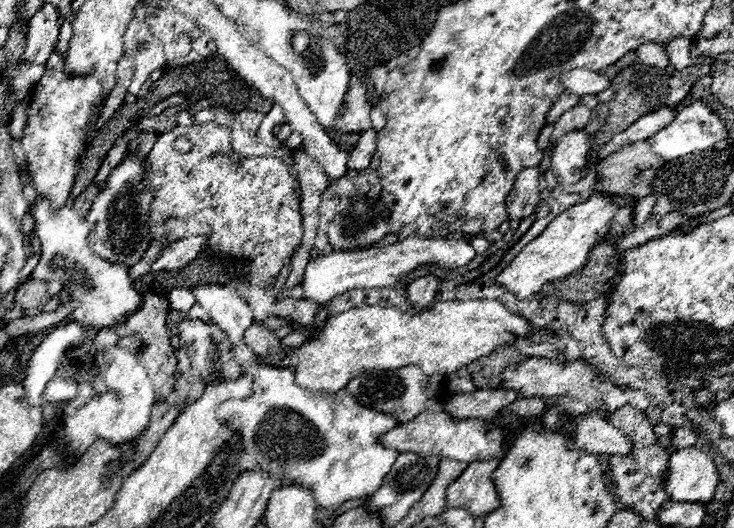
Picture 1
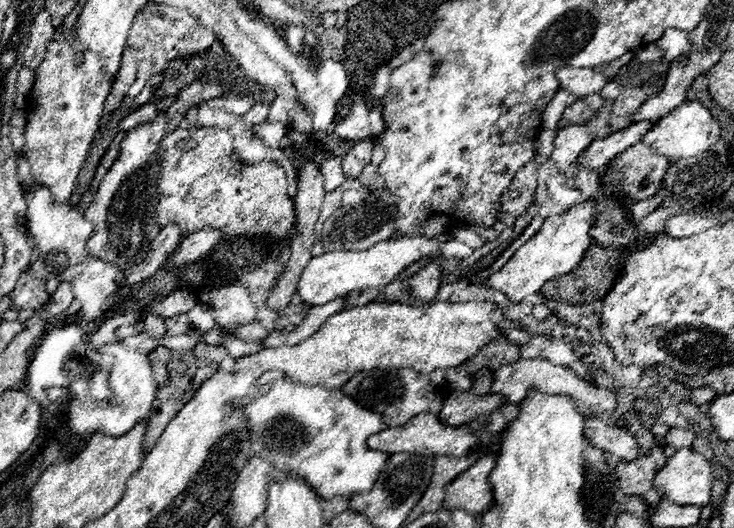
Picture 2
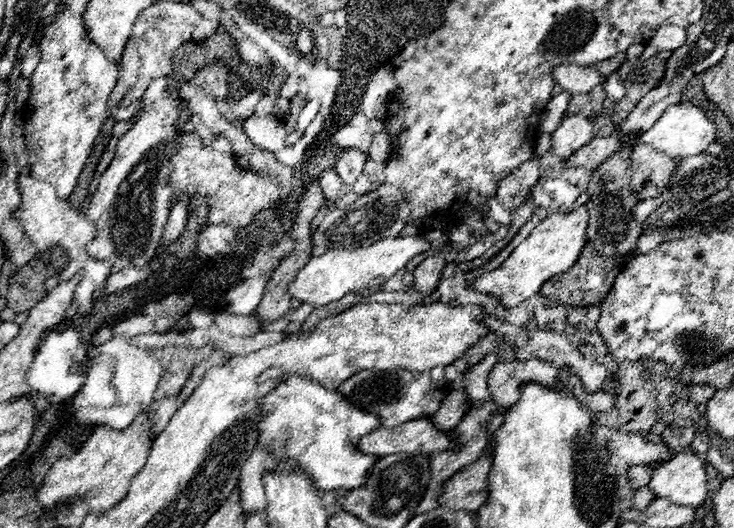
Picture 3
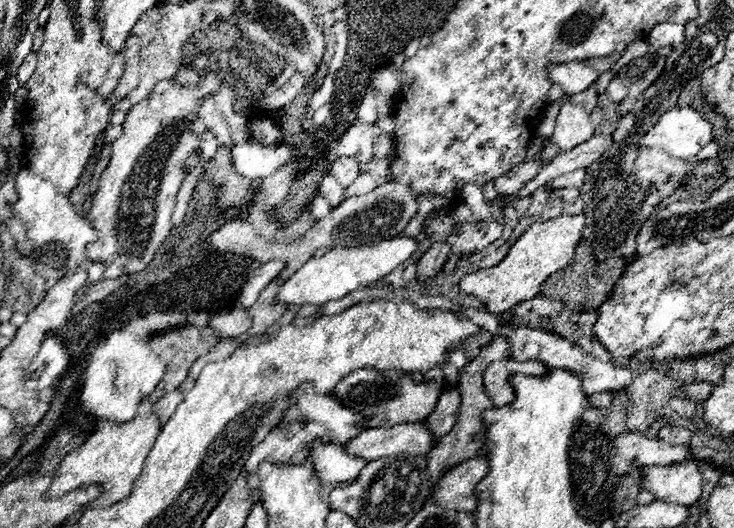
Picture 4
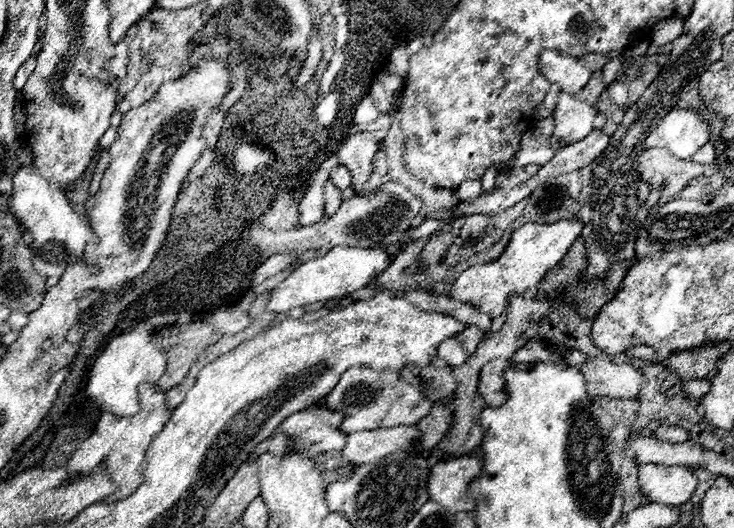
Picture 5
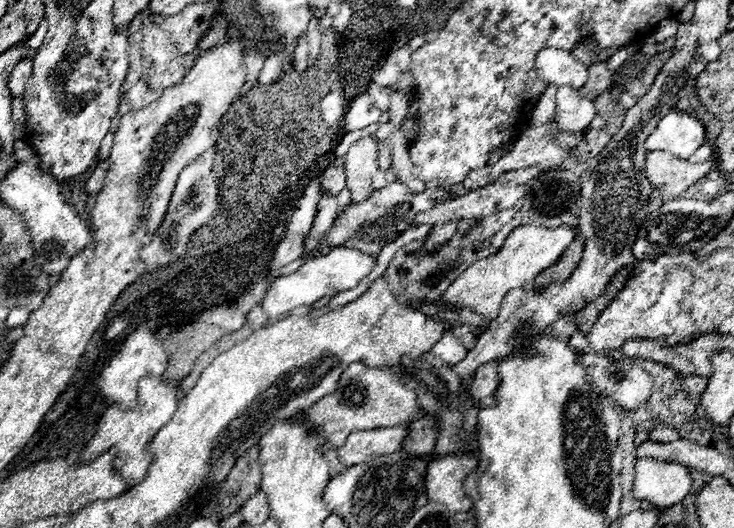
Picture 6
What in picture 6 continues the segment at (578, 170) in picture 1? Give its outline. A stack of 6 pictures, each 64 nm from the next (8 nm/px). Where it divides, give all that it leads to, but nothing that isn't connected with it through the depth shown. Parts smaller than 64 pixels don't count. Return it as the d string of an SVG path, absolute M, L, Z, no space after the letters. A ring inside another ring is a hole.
M560 86L556 96L556 130L568 134L582 134L592 118L596 116L594 102L582 98L578 90L570 86Z

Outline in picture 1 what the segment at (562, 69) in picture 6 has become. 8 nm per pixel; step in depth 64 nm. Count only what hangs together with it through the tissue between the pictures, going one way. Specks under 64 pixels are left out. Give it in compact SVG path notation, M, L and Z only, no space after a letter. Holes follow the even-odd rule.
M574 68L570 72L564 72L560 76L562 84L576 96L588 96L598 94L610 86L610 80L598 72L590 72L584 68Z

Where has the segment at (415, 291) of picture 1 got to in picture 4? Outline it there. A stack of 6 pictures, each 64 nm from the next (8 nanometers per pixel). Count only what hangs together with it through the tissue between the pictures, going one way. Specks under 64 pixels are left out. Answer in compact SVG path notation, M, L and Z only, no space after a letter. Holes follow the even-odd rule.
M434 242L432 248L418 260L416 278L422 282L430 282L444 266L450 254L450 242Z

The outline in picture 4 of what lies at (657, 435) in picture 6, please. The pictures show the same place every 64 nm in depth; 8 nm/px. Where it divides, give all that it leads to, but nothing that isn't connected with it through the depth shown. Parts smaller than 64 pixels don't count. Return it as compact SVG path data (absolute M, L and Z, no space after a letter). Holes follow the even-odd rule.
M664 426L664 428L660 428L658 438L660 438L660 440L664 440L664 442L668 442L668 444L680 446L680 444L690 444L690 440L692 440L692 432L690 432L688 428Z

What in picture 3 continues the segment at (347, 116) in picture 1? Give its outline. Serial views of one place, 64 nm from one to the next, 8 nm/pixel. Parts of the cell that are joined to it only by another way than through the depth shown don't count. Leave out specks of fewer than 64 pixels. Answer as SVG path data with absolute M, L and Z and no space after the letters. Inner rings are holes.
M358 108L358 112L348 120L348 124L332 134L332 142L344 150L358 148L358 150L368 152L368 148L372 144L372 134L368 128L366 114Z

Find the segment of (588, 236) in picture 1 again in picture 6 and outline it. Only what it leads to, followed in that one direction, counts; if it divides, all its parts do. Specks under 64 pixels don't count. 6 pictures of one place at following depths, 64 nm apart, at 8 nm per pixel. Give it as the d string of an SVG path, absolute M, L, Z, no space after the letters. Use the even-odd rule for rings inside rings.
M534 224L520 226L510 232L510 236L506 238L502 250L498 254L466 268L458 276L458 280L454 280L454 284L450 284L450 288L442 296L442 302L472 308L472 312L482 314L486 318L486 324L490 324L498 316L498 310L500 310L500 304L502 304L502 298L506 296L506 292L512 288L522 288L522 290L528 290L530 294L536 292L536 284L534 284L536 276L542 270L556 264L558 258L566 252L566 248L570 246L570 242L574 238L576 238L574 226L558 226L554 230L534 226Z

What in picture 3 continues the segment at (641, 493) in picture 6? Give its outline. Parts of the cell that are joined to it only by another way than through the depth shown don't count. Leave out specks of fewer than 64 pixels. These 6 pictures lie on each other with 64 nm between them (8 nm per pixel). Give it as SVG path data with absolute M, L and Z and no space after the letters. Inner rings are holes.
M678 452L674 458L670 458L660 468L654 468L650 486L648 486L658 498L668 498L670 502L678 506L700 506L704 504L708 496L708 480L706 480L706 464L698 454L692 452Z

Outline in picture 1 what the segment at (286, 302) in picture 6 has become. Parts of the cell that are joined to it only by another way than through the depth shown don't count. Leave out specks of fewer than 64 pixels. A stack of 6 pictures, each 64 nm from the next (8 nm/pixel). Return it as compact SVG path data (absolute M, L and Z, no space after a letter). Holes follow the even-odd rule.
M410 236L402 242L362 252L336 252L308 262L302 280L304 298L326 304L336 294L344 294L352 288L390 288L422 264L436 264L446 270L456 270L460 266L466 266L474 256L476 250L470 246L470 242L454 238L440 240L440 238L418 238L418 236Z

